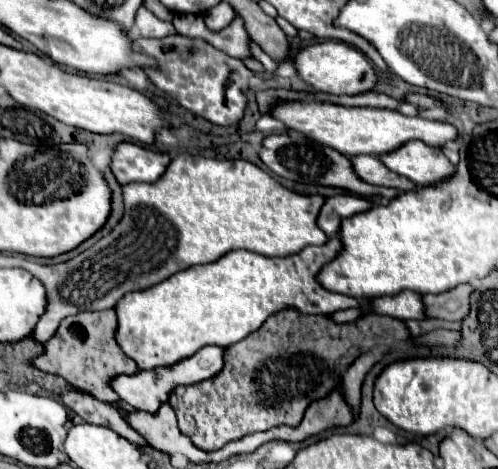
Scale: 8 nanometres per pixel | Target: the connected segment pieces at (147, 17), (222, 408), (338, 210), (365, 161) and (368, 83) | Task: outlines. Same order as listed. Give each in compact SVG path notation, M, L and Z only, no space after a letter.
M142 10L136 16L136 32L144 38L162 38L166 34L172 34L172 24L168 28L168 22L156 18L148 10Z
M284 308L282 312L270 316L262 324L262 328L246 336L246 340L240 340L238 344L226 348L222 372L198 384L174 388L170 394L170 406L178 416L178 426L182 434L188 436L192 444L198 446L200 450L214 452L226 446L228 442L238 440L252 432L270 430L282 424L298 426L308 404L318 398L324 398L326 394L330 394L330 390L338 386L344 370L356 360L362 348L372 348L374 344L390 348L398 342L404 342L406 338L408 338L408 328L404 326L404 322L390 316L372 314L372 316L360 316L354 322L338 324L330 316L322 316L322 314L306 316L296 308Z
M332 196L332 198L326 198L316 222L320 230L326 232L326 236L334 236L340 228L342 218L364 212L368 208L370 208L370 202L360 196Z
M354 156L350 158L352 166L356 170L356 174L366 180L368 184L376 184L376 186L390 186L396 188L398 192L410 192L410 190L418 190L416 184L412 184L410 180L406 180L404 176L398 176L394 172L390 172L380 158L376 156Z
M325 40L320 44L310 44L294 56L294 64L296 64L298 76L306 84L330 94L350 94L350 96L364 94L374 90L378 82L378 74L374 66L370 64L370 60L362 52L358 52L354 46L344 42Z

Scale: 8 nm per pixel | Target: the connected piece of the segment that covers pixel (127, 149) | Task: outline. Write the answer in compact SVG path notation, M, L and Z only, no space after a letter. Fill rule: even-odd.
M122 142L114 148L110 170L120 184L156 182L170 164L170 154L142 148L132 142Z

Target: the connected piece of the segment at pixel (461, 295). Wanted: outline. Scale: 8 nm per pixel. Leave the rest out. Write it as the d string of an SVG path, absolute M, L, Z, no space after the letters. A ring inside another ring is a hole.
M460 284L458 288L452 288L442 294L426 294L422 296L422 302L426 304L426 316L428 318L442 318L460 322L468 310L470 310L470 292L474 288L470 284Z

